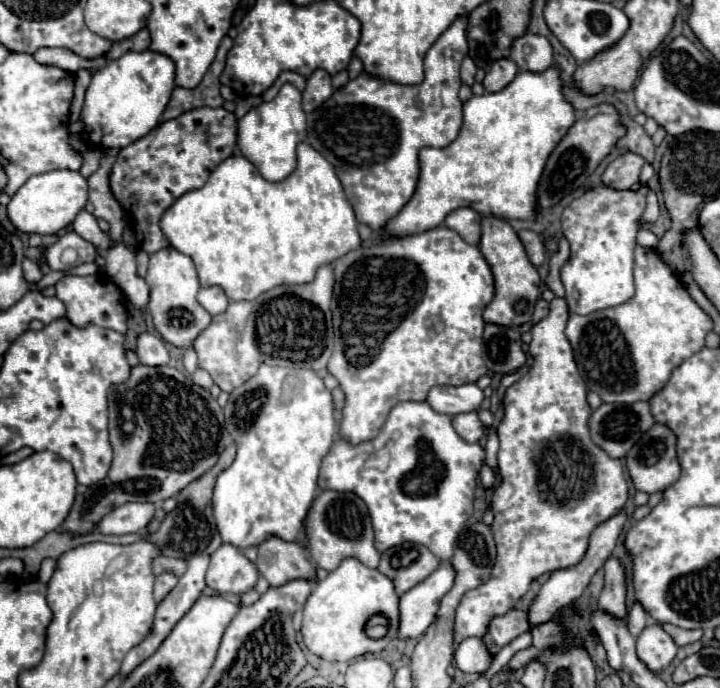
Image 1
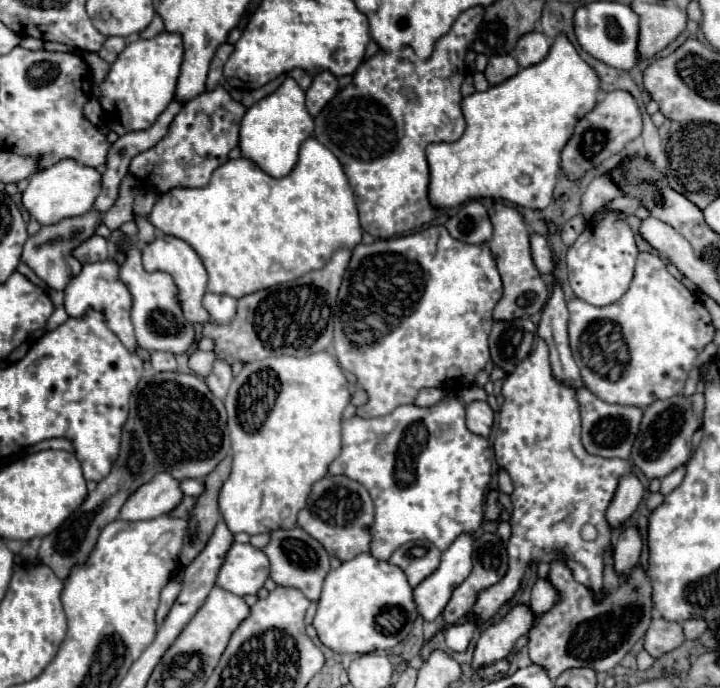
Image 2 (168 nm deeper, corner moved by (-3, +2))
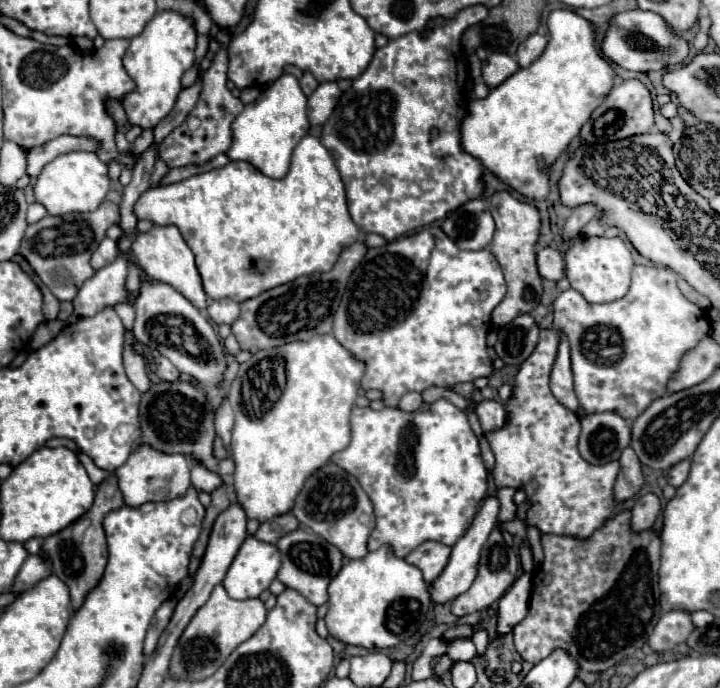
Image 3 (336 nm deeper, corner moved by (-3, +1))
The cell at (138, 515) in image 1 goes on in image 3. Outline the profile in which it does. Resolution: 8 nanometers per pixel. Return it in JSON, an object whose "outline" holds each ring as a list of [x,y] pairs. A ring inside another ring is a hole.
{"outline":[[[139,446],[131,452],[127,462],[121,468],[117,468],[115,474],[119,478],[119,488],[123,492],[125,504],[131,508],[139,508],[147,502],[165,502],[185,496],[191,486],[189,472],[191,464],[185,456],[165,456],[163,452],[157,452],[149,446]]]}

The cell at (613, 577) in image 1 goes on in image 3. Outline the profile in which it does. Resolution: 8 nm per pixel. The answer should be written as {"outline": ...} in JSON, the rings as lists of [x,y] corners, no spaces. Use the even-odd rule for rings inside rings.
{"outline":[[[655,494],[641,496],[631,510],[631,530],[637,534],[649,530],[659,512],[661,512],[661,500]]]}

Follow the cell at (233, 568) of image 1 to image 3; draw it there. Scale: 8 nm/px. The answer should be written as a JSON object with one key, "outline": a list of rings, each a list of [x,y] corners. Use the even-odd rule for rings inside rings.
{"outline":[[[249,536],[231,562],[223,580],[223,588],[235,600],[259,598],[259,594],[265,592],[275,580],[279,566],[281,554],[277,548]]]}

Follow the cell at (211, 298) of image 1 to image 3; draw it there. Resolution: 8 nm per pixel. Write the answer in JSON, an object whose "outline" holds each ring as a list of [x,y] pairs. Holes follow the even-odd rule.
{"outline":[[[231,298],[213,300],[213,302],[209,302],[207,316],[217,326],[221,326],[221,324],[233,324],[233,320],[237,320],[237,316],[239,316],[239,302],[231,300]]]}

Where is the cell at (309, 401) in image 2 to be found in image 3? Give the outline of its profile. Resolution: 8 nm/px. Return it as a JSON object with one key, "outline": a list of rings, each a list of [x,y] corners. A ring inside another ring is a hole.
{"outline":[[[331,334],[315,336],[305,344],[285,344],[281,348],[261,350],[241,364],[237,378],[229,388],[229,402],[235,414],[231,452],[235,462],[233,488],[237,504],[241,504],[249,520],[267,522],[291,512],[305,480],[323,468],[335,452],[347,448],[349,412],[357,398],[363,370],[365,366],[349,356]]]}

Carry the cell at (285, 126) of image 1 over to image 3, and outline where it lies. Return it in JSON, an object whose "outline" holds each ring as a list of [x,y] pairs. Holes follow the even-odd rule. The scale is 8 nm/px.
{"outline":[[[293,74],[277,78],[265,94],[247,104],[245,110],[233,122],[233,144],[227,152],[231,160],[245,160],[261,170],[269,178],[283,178],[289,170],[291,154],[297,142],[309,132],[307,98],[299,88],[299,80]]]}

